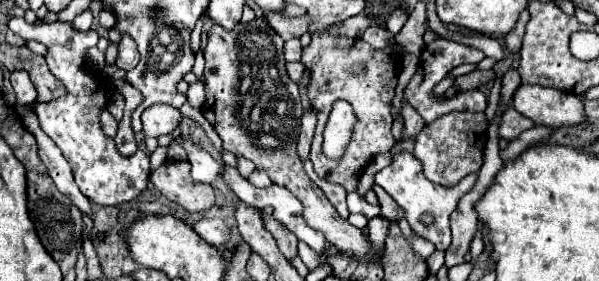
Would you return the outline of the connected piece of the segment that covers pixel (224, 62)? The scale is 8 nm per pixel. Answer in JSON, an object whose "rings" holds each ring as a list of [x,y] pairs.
{"rings":[[[255,18],[249,24],[239,22],[231,32],[227,32],[227,30],[223,32],[223,28],[215,24],[209,30],[209,38],[207,38],[203,56],[205,56],[205,74],[203,76],[205,76],[205,92],[207,92],[207,100],[203,104],[203,114],[217,130],[219,138],[223,140],[223,148],[233,154],[245,156],[247,160],[251,160],[255,164],[257,170],[263,170],[273,184],[285,186],[295,198],[299,198],[299,202],[303,204],[305,222],[313,230],[323,232],[327,242],[331,242],[341,252],[347,252],[353,258],[361,258],[363,254],[367,254],[371,248],[369,238],[363,236],[363,232],[359,228],[351,226],[347,220],[343,220],[337,214],[337,210],[325,198],[325,194],[307,178],[303,164],[297,156],[295,146],[297,146],[297,138],[299,138],[299,130],[301,130],[303,108],[301,108],[299,86],[287,76],[287,70],[285,70],[281,36],[275,34],[269,28],[269,24],[261,18]]]}

